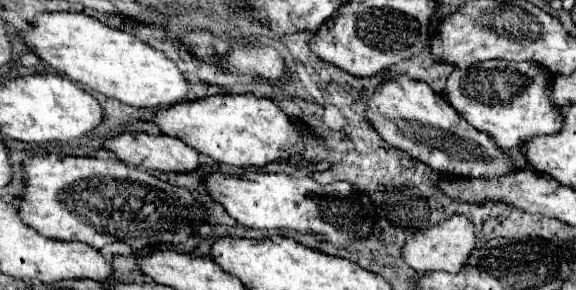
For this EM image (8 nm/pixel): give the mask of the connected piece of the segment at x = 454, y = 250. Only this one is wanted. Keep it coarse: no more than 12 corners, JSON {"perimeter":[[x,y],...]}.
{"perimeter":[[453,216],[411,234],[401,258],[419,274],[457,274],[475,246]]}

